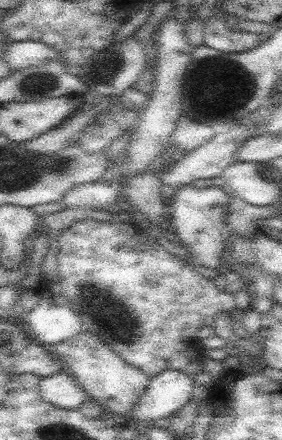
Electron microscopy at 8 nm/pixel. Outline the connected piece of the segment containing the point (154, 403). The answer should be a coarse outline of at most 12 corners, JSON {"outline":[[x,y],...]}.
{"outline":[[169,369],[149,380],[128,420],[168,419],[193,399],[194,378]]}

